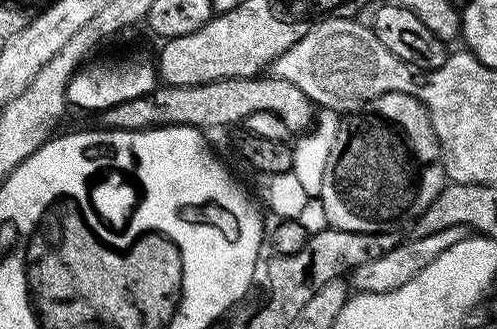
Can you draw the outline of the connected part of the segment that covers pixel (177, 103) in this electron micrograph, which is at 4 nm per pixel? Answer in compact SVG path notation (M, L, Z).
M259 74L257 76L225 76L222 80L204 82L196 86L176 86L168 84L155 87L147 96L132 98L132 102L120 102L111 108L105 108L100 114L101 127L115 132L139 132L145 128L166 128L169 124L179 124L189 128L226 128L229 124L241 125L248 118L248 114L257 114L259 110L268 110L268 114L276 114L276 118L284 121L291 134L301 134L313 125L316 119L316 105L314 101L292 82L273 74Z

